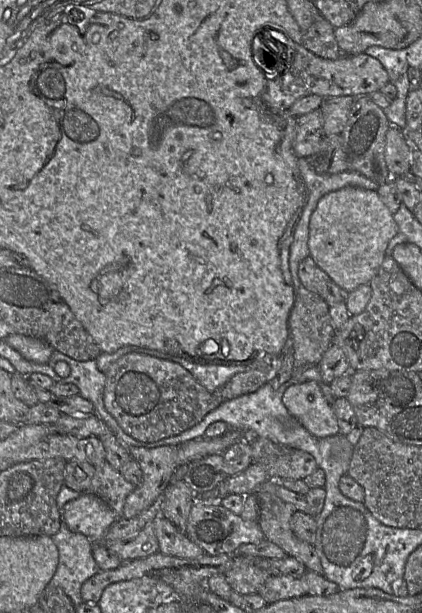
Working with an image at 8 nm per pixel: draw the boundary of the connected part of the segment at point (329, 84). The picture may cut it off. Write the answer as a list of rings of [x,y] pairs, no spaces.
[[[287,35],[282,37],[274,37],[269,39],[267,36],[263,37],[264,41],[276,41],[278,43],[292,43],[289,44],[287,49],[279,49],[277,46],[267,46],[267,48],[277,48],[279,54],[284,62],[286,69],[279,75],[271,75],[268,77],[266,92],[264,93],[264,102],[268,108],[273,111],[285,111],[300,98],[308,95],[319,95],[324,99],[337,96],[353,96],[354,98],[359,96],[370,95],[376,91],[379,91],[385,84],[389,82],[388,74],[381,64],[381,62],[366,53],[360,53],[355,55],[341,55],[339,58],[330,60],[319,57],[306,49],[302,44],[295,43]]]

